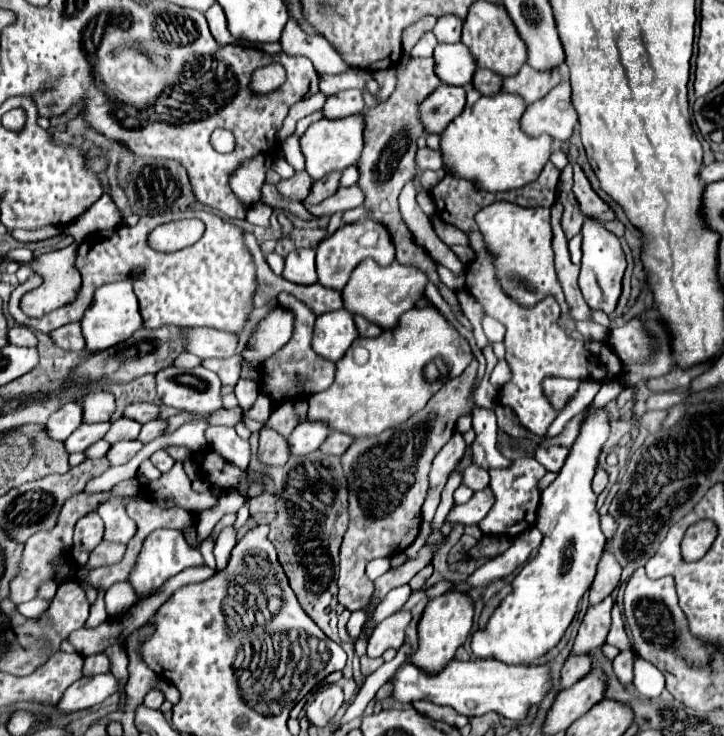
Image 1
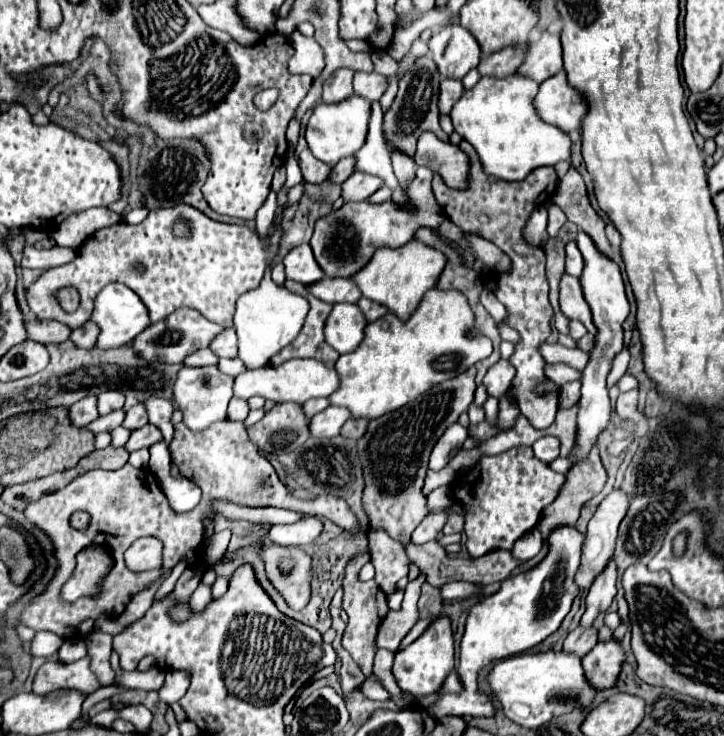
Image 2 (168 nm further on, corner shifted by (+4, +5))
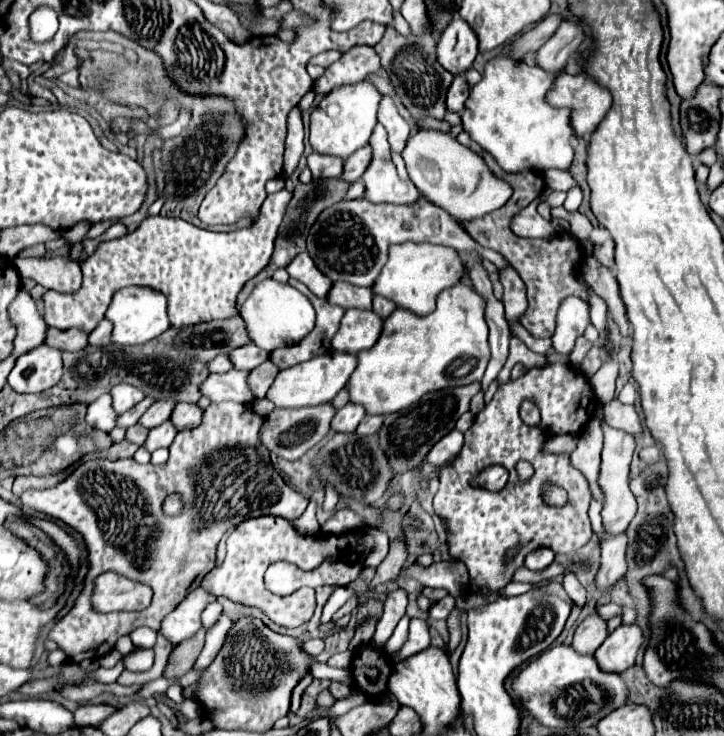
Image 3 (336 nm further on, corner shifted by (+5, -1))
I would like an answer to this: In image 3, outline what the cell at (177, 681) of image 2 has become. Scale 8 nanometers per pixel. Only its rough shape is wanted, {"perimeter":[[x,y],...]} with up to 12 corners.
{"perimeter":[[221,614],[219,622],[207,632],[205,646],[193,668],[205,670],[223,648],[233,626]]}

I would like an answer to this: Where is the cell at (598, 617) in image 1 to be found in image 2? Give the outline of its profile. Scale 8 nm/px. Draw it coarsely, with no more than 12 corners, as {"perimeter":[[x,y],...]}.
{"perimeter":[[614,560],[594,580],[580,620],[590,628],[616,596]]}

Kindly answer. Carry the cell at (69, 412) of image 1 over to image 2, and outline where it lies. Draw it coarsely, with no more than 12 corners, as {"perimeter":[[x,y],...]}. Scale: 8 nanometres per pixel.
{"perimeter":[[86,396],[68,408],[74,426],[98,418],[96,396]]}

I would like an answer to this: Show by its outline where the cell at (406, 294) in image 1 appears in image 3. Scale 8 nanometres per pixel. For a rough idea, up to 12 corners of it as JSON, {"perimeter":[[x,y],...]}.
{"perimeter":[[393,244],[373,292],[417,316],[465,274],[449,246]]}

